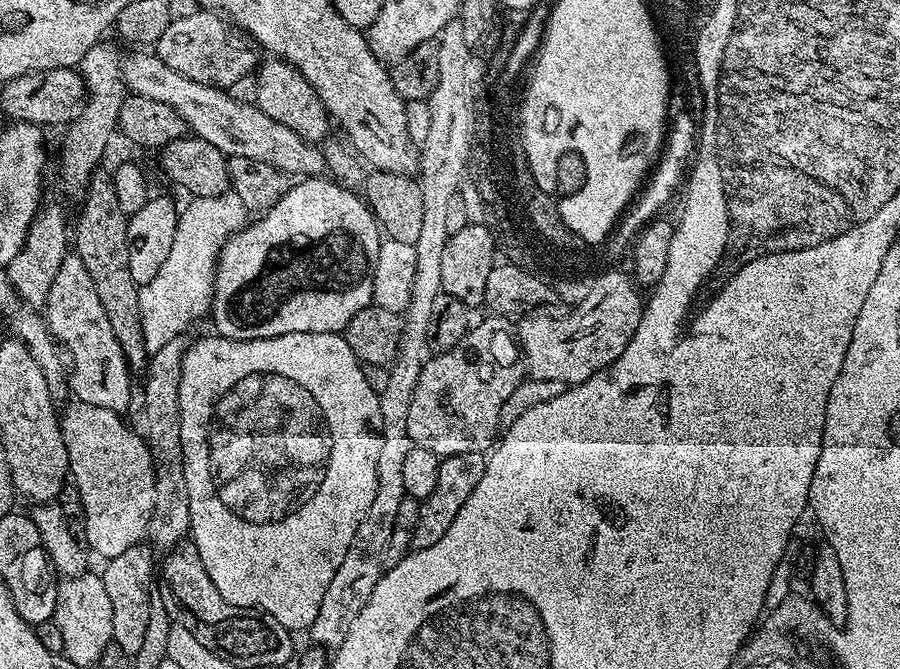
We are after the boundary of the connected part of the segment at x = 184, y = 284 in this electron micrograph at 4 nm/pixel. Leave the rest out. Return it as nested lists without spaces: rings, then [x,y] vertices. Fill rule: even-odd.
[[[230,190],[223,196],[198,196],[187,202],[189,204],[185,208],[183,205],[179,209],[174,246],[170,246],[166,262],[158,266],[158,274],[154,274],[150,282],[139,285],[138,310],[142,326],[148,330],[156,324],[156,332],[148,330],[144,334],[144,341],[150,350],[165,346],[175,336],[184,336],[195,320],[203,316],[205,319],[209,315],[216,281],[216,261],[220,259],[224,243],[250,220],[246,206],[242,206],[242,198]]]

